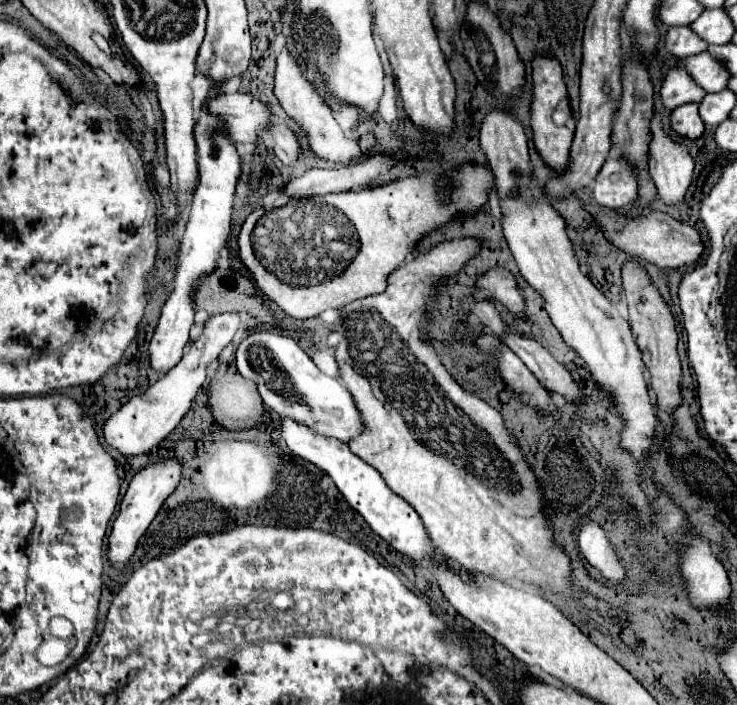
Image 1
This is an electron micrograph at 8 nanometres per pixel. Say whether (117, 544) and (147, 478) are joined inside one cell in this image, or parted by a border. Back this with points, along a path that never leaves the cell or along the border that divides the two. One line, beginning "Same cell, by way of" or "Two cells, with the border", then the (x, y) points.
Same cell, by way of (125, 533)

